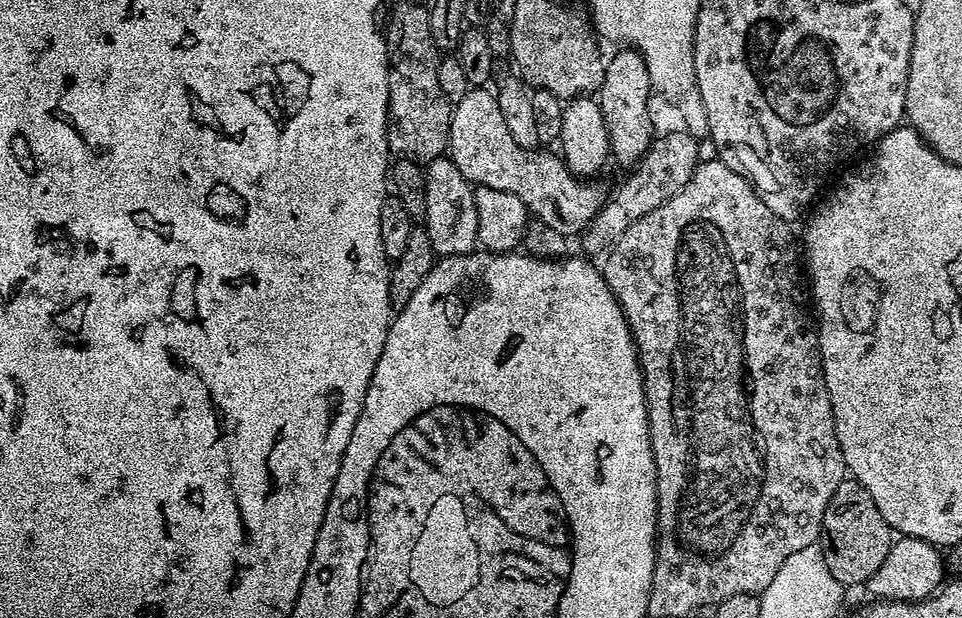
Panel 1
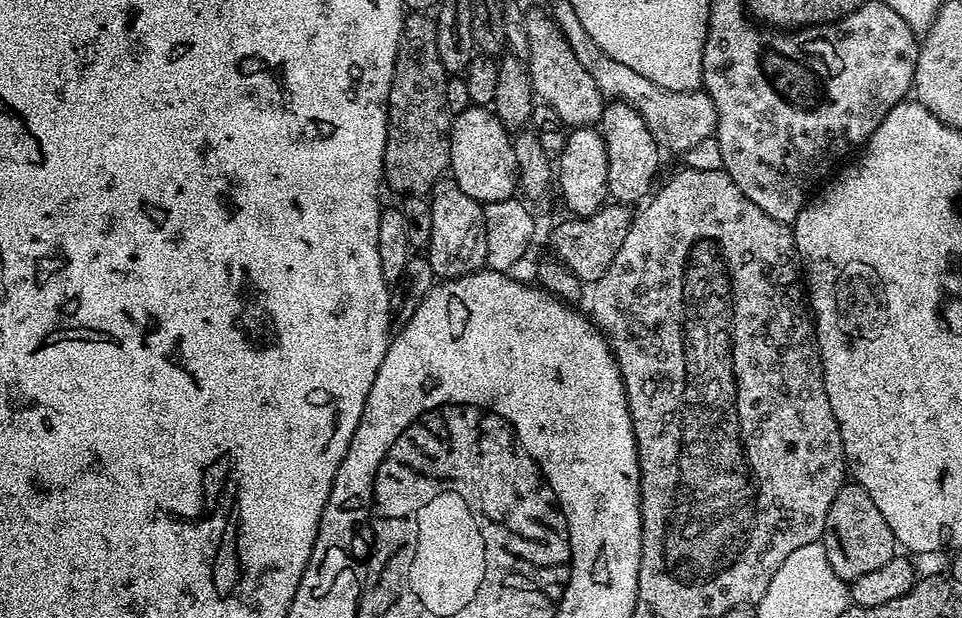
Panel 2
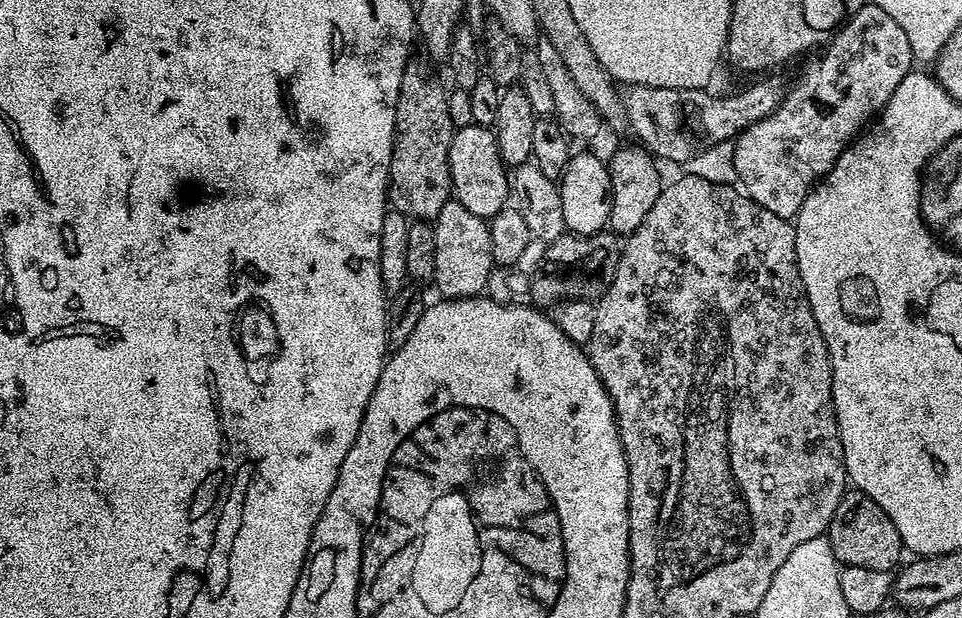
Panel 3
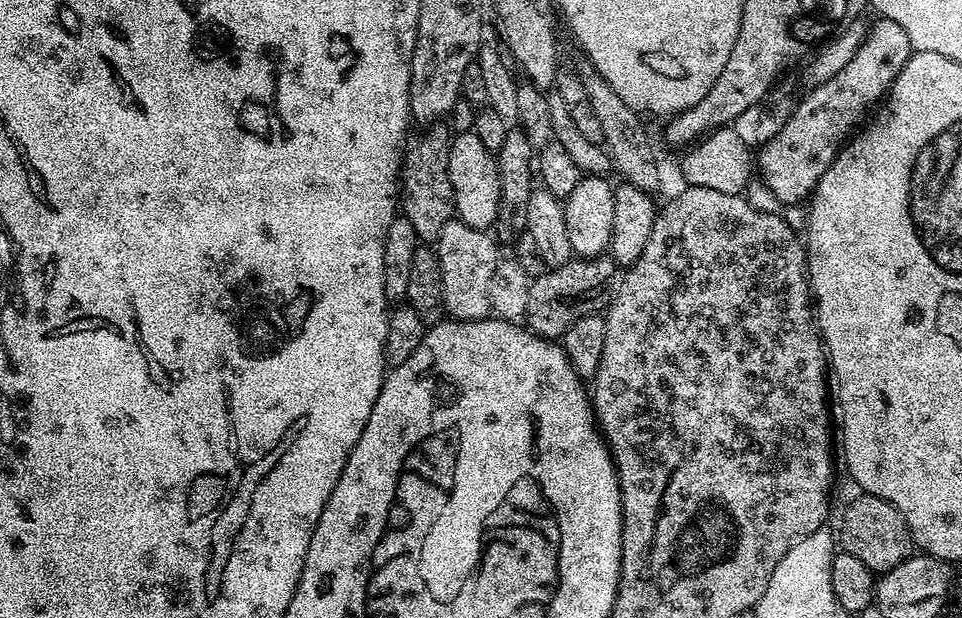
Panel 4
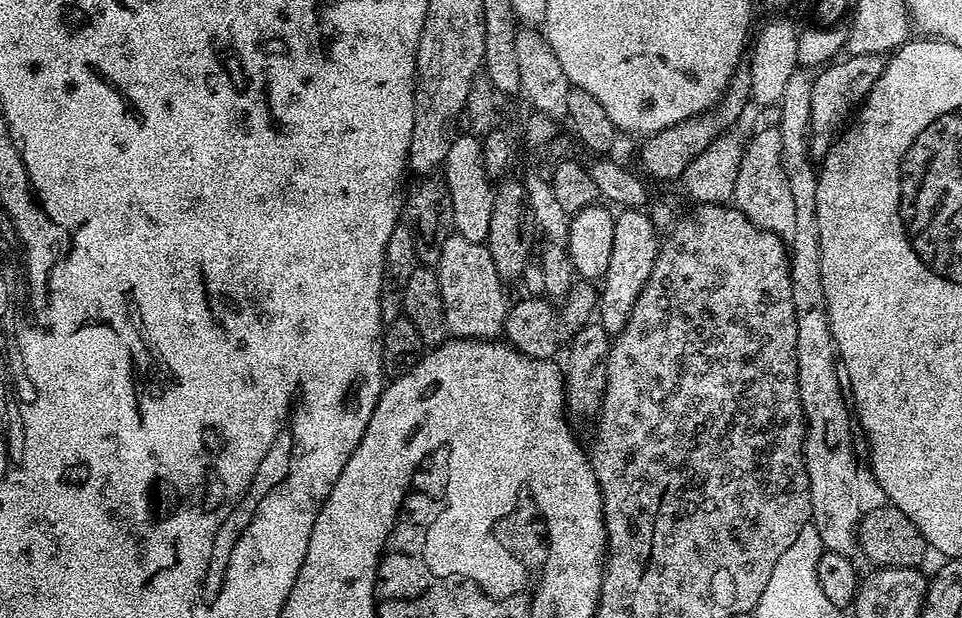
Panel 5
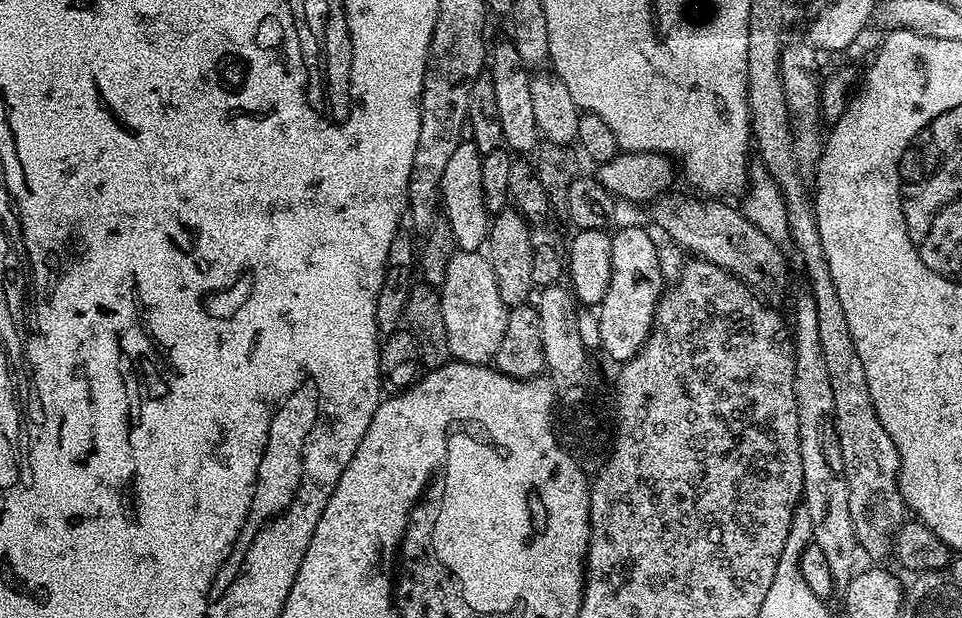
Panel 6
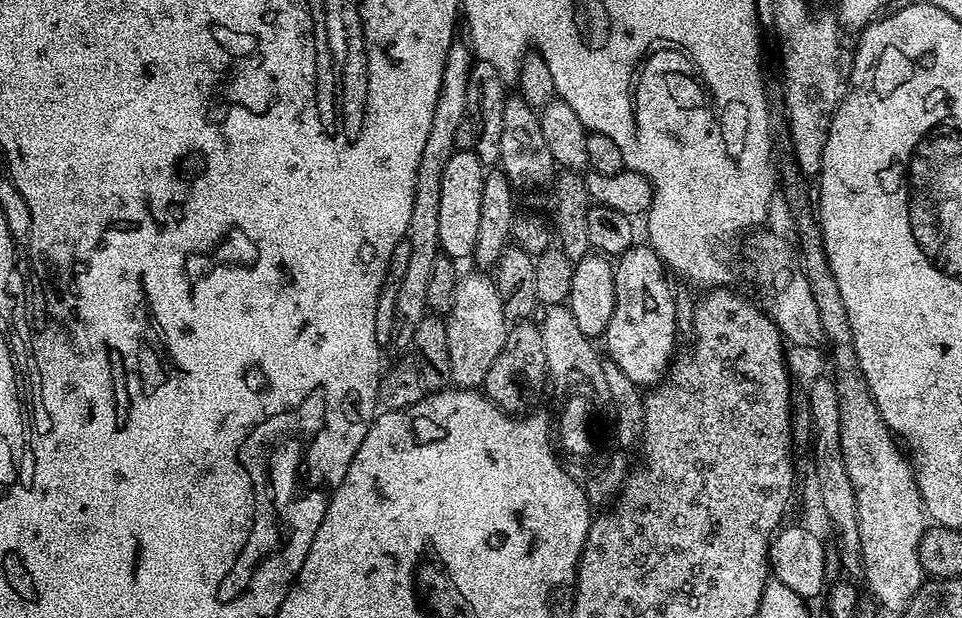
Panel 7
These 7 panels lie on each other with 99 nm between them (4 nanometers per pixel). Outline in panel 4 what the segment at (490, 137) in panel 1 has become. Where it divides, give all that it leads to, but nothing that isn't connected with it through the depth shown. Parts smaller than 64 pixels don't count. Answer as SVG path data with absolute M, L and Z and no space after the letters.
M462 132L451 137L448 146L448 169L452 197L456 203L455 215L471 228L491 229L500 209L500 183L495 155L486 150L486 146L482 146L482 138L478 138L475 132Z

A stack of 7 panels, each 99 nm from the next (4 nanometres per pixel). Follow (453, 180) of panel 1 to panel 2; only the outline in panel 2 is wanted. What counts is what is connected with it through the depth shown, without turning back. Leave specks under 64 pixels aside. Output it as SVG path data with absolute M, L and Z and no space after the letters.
M445 178L432 187L430 203L434 214L434 231L430 233L426 258L432 267L433 277L440 280L457 280L471 272L481 271L487 265L486 222L484 205L470 198L451 178Z

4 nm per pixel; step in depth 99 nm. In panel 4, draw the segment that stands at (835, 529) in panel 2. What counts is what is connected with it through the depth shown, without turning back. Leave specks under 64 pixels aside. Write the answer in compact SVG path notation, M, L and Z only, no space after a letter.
M856 494L856 497L844 508L840 516L840 534L838 544L845 552L849 552L858 562L866 565L874 574L889 572L914 552L914 541L906 526L906 518L898 514L890 502L877 496Z

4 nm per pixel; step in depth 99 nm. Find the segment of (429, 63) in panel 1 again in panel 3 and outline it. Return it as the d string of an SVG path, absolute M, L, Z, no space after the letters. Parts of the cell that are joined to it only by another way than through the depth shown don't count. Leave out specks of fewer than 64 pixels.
M410 62L402 74L396 103L396 133L388 171L388 199L391 207L416 222L435 221L438 210L453 199L450 174L450 142L453 126L448 109L448 92L428 77L422 65Z

